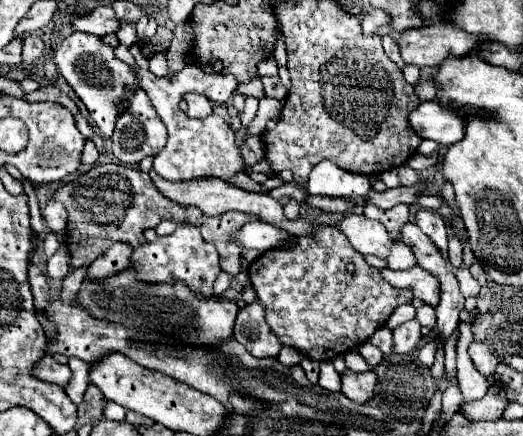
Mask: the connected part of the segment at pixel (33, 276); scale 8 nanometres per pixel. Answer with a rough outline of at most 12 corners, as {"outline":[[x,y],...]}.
{"outline":[[34,263],[28,269],[28,283],[34,305],[48,303],[48,281]]}

